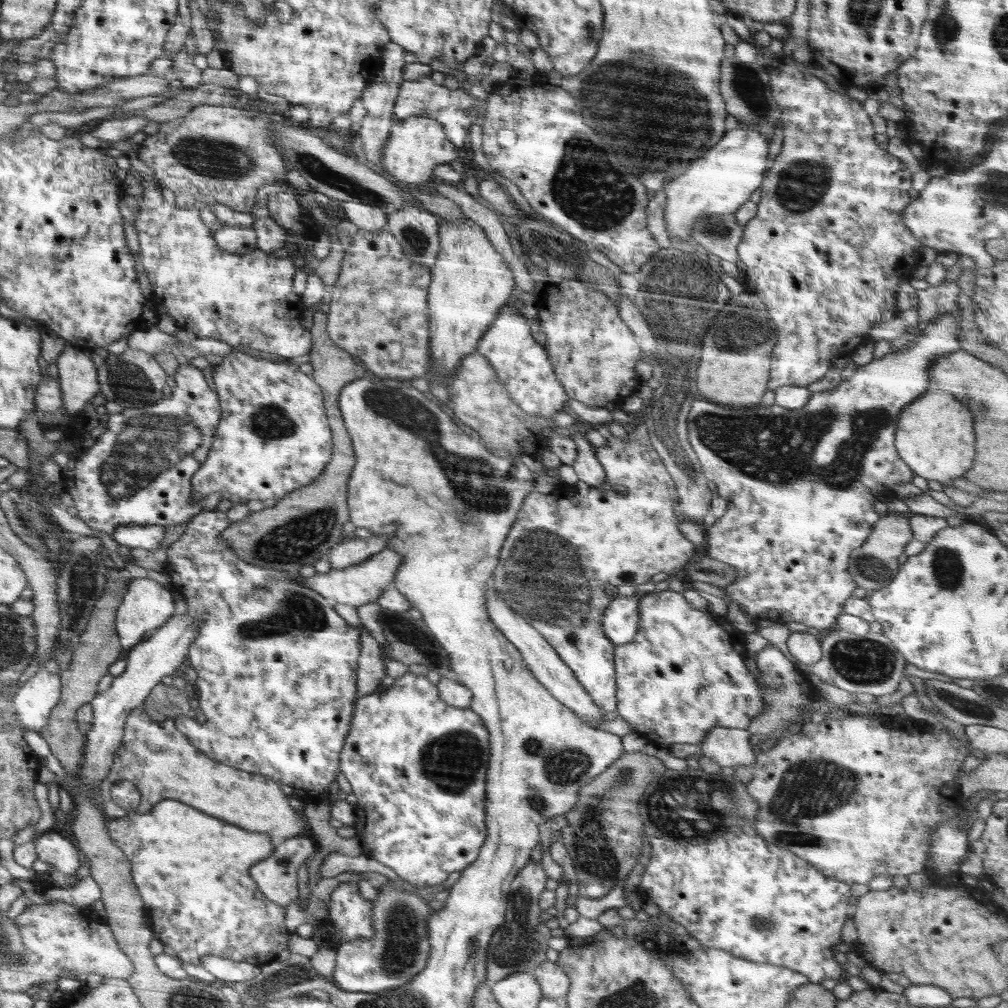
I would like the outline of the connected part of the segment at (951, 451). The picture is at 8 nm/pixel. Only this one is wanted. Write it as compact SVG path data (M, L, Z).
M937 385L931 386L926 394L904 406L898 416L895 432L897 454L915 475L928 481L948 485L950 481L960 478L974 465L975 446L968 408Z

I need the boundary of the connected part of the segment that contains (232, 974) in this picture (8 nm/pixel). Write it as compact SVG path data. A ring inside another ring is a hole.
M205 956L201 959L201 966L214 975L217 980L224 980L224 982L251 980L261 972L260 967L254 967L249 963L235 962L218 956Z

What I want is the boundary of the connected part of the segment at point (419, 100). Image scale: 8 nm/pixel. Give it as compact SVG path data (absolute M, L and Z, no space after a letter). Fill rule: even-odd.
M430 76L421 77L410 82L402 82L400 84L398 96L393 105L392 114L395 119L408 119L409 117L428 116L440 122L444 127L444 133L448 140L452 142L454 147L463 146L466 137L470 134L470 112L476 111L476 103L478 99L473 97L464 90L463 87L450 90L444 85L438 85L432 81Z

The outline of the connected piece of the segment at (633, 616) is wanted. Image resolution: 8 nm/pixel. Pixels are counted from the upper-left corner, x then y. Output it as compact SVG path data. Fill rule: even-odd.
M642 594L628 596L628 598L618 595L612 599L612 602L604 610L604 616L602 616L602 631L612 641L613 646L630 642L636 632L638 632L638 622L640 622L640 609L638 609L638 606L640 606L642 597Z

